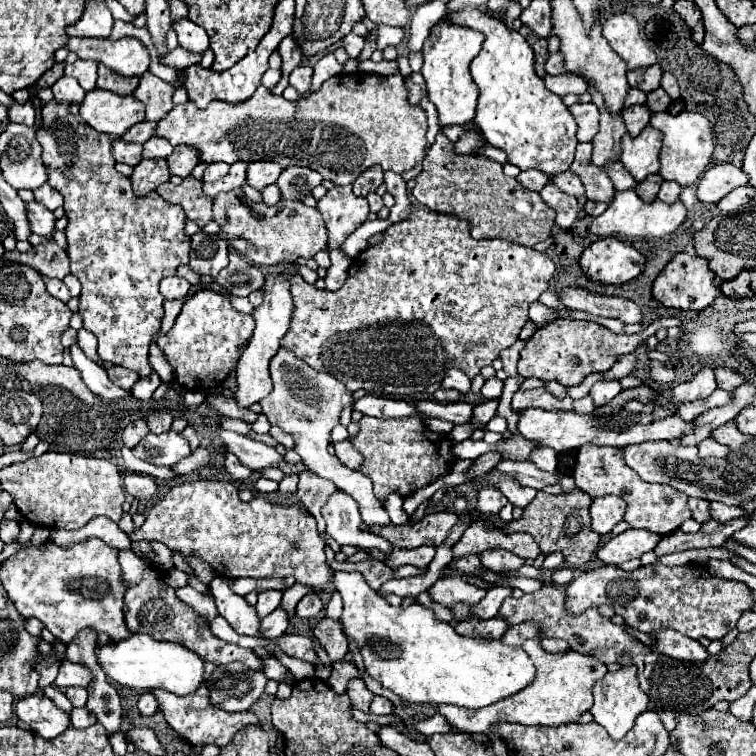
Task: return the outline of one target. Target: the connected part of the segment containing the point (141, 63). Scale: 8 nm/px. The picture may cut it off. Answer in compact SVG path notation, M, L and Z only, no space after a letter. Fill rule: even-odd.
M68 38L66 46L82 60L94 60L122 76L142 76L148 70L150 56L142 42L136 38L100 40L100 38Z

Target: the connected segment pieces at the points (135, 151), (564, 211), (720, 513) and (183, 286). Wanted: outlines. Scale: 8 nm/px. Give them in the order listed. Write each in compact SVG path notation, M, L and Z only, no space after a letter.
M114 140L112 152L114 152L116 162L124 162L128 166L136 166L142 160L142 146L140 144L126 144L122 140Z
M548 182L544 186L544 190L540 192L542 200L556 210L556 226L558 228L570 228L580 212L580 206L578 206L578 200L574 196L568 196L566 192L558 190L552 182Z
M712 502L710 508L712 508L712 510L710 510L712 518L718 520L718 522L726 522L726 520L732 520L732 518L748 516L748 514L744 514L738 506L726 506L726 504L722 504L722 502Z
M170 276L160 282L160 294L166 300L184 300L188 296L188 292L190 292L190 284L184 278Z

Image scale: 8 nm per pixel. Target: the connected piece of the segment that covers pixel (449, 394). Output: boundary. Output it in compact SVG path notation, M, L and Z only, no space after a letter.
M438 388L434 392L434 400L442 402L442 404L452 404L452 402L460 402L462 400L462 394L458 390L444 390L444 388Z

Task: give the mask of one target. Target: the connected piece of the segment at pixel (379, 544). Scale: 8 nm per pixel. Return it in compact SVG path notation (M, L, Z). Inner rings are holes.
M336 490L328 502L322 506L322 516L326 520L326 532L340 544L340 546L358 546L360 550L378 548L382 552L392 550L386 540L380 536L372 536L370 532L362 532L362 516L358 504L346 494Z

